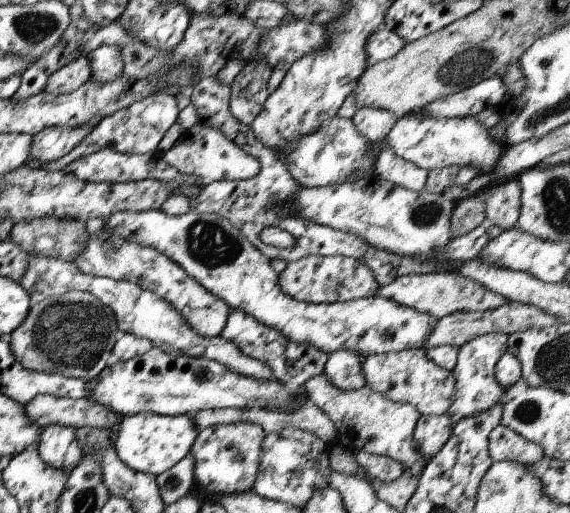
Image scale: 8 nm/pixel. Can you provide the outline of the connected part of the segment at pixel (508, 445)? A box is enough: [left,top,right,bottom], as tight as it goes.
[489,424,544,466]

